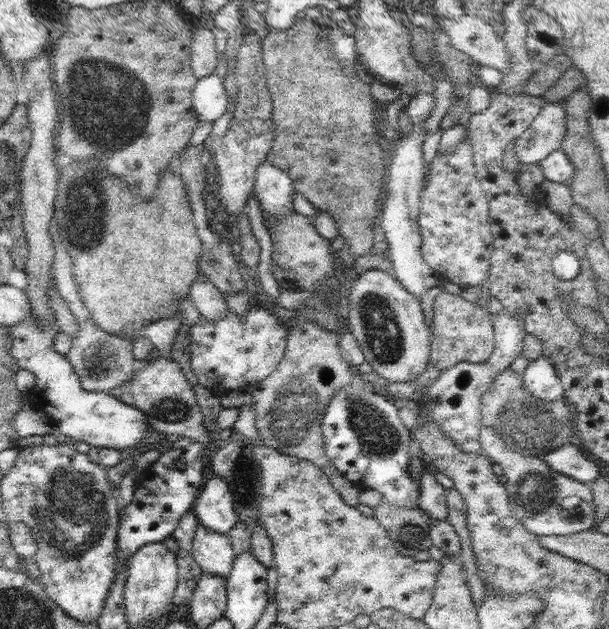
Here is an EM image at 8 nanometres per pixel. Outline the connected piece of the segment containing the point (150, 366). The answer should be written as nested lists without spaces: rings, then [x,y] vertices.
[[[167,357],[147,358],[137,364],[132,379],[129,381],[130,396],[137,410],[147,416],[151,429],[165,433],[167,436],[191,438],[207,446],[209,436],[205,428],[205,419],[201,414],[192,384],[187,382],[181,366]]]

